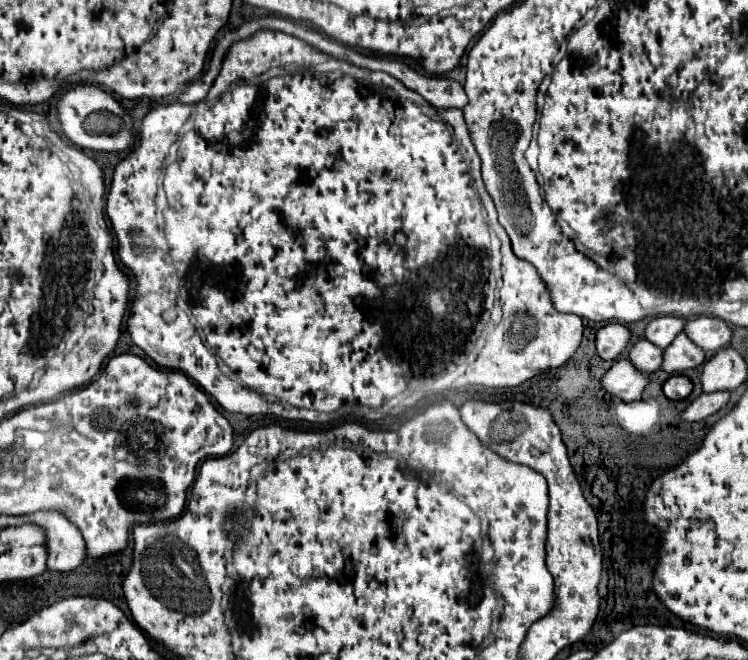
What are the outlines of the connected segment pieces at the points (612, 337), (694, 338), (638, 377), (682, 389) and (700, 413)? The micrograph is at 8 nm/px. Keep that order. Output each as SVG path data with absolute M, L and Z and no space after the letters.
M607 324L595 334L595 348L603 360L615 360L629 342L629 330L623 324Z
M711 316L689 318L683 332L703 352L717 352L731 340L731 328L727 322Z
M617 360L607 374L601 378L601 386L611 394L617 396L623 402L635 402L641 398L641 392L647 386L649 376L639 374L639 370L633 368L631 362Z
M671 376L667 378L667 382L663 384L663 394L669 398L669 400L683 400L691 394L693 390L693 384L687 376Z
M715 392L715 394L701 394L695 398L681 414L679 418L683 422L699 422L705 420L707 416L715 414L719 408L723 408L729 402L729 392Z

